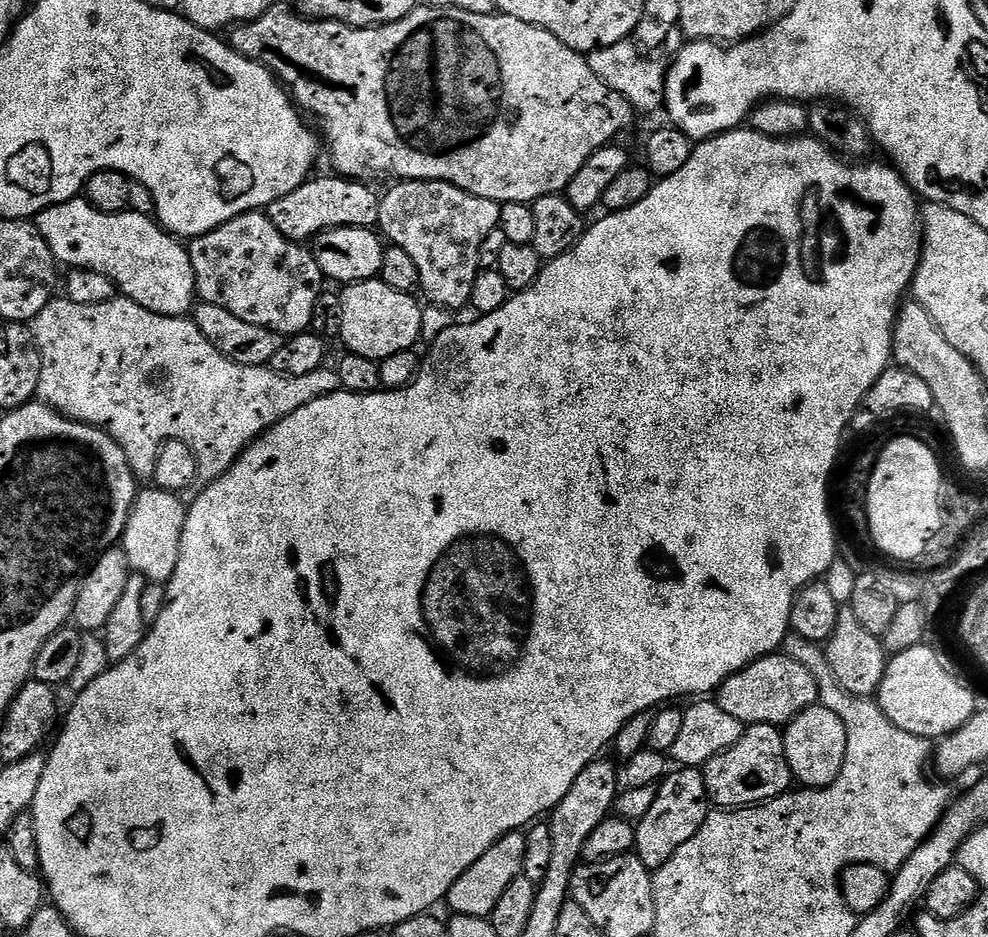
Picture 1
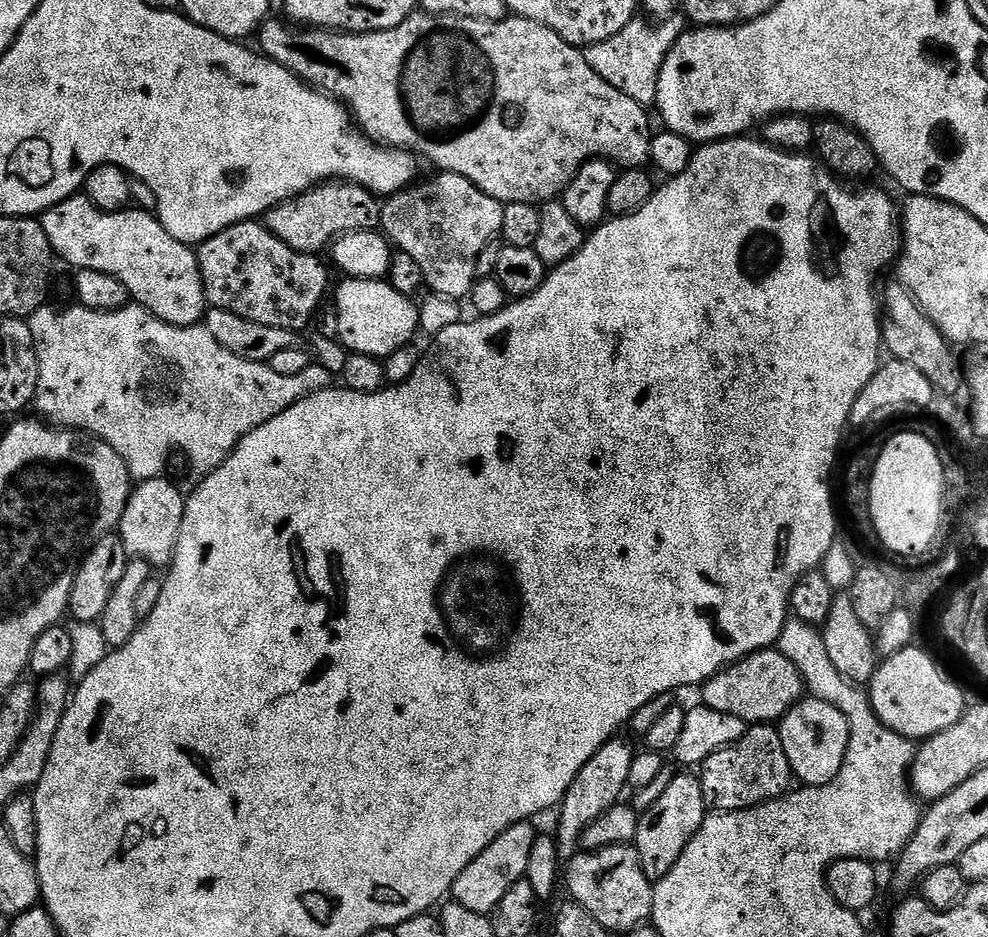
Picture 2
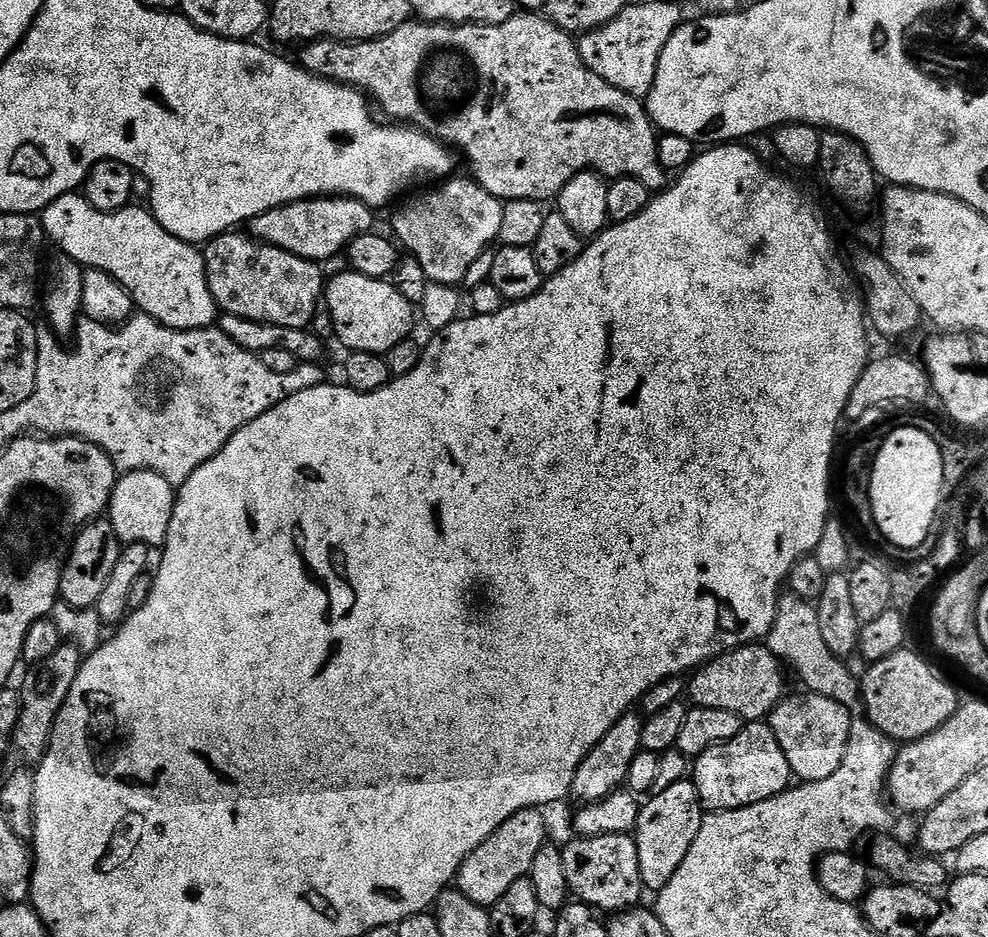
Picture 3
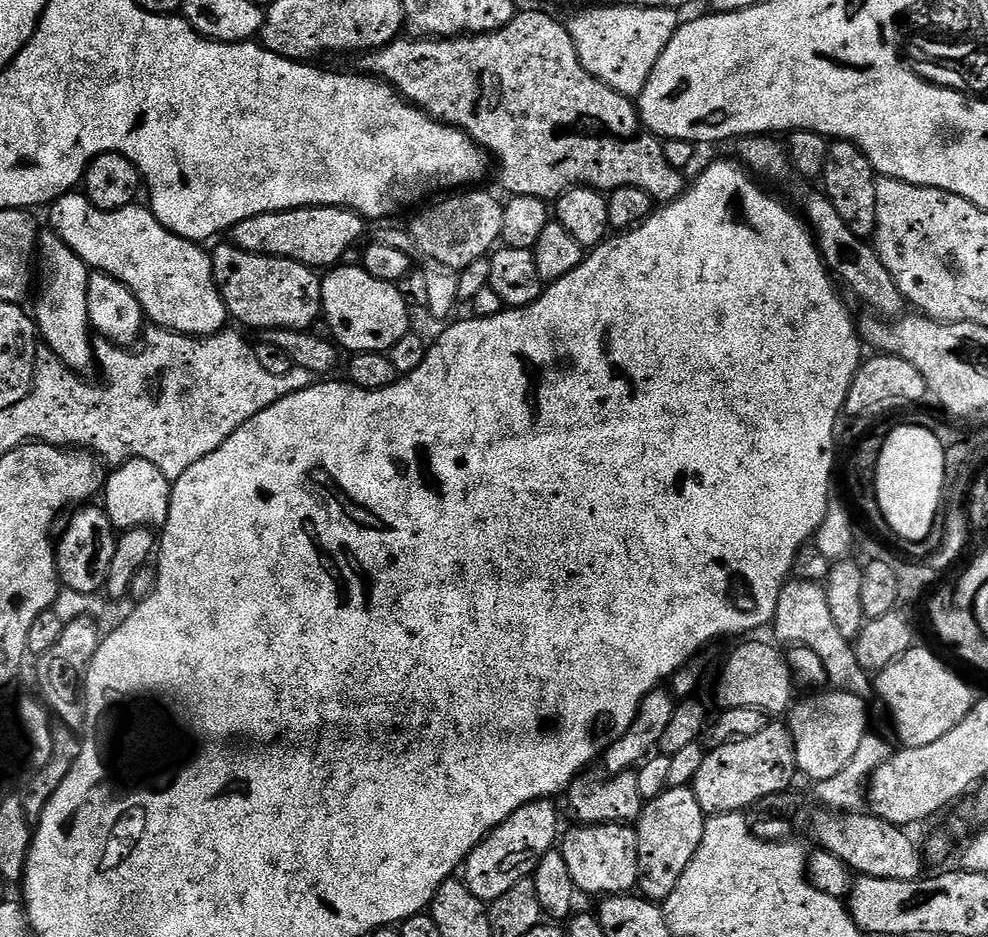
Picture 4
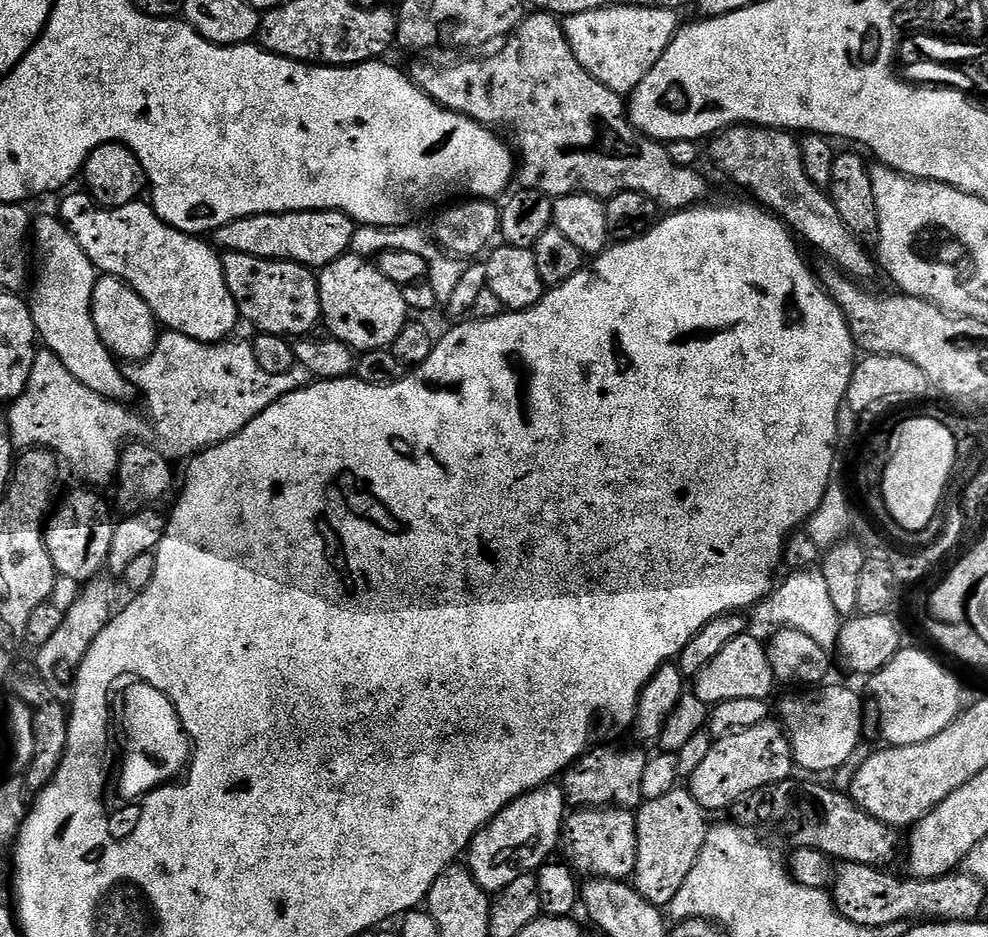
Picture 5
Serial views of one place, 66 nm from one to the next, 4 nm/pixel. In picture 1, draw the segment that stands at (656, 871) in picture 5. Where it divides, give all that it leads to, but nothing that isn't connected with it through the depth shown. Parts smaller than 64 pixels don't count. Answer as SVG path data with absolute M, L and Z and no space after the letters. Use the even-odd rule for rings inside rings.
M683 766L675 770L669 771L660 781L654 803L650 805L650 811L647 812L646 818L642 818L635 825L634 852L650 870L661 868L663 864L670 862L674 850L678 850L678 846L690 842L690 838L698 834L710 811L703 771Z

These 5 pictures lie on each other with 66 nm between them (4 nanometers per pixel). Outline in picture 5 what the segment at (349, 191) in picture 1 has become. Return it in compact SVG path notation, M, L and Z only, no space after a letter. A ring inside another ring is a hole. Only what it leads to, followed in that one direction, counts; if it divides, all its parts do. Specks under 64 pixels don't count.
M275 212L274 214L258 214L238 218L214 233L214 244L221 253L237 252L238 254L254 254L254 258L267 260L289 260L313 270L322 270L330 262L349 255L354 230L358 227L355 220L344 212Z

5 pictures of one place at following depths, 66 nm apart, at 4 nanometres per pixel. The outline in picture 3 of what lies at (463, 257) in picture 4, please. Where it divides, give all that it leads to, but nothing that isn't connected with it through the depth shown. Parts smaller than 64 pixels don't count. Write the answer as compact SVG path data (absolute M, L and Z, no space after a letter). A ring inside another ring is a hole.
M449 178L416 194L421 196L413 195L413 200L398 209L392 220L395 239L407 255L422 262L422 270L426 270L434 284L463 285L466 270L470 270L478 254L489 251L497 243L502 230L505 201L490 194L475 179L456 179Z

